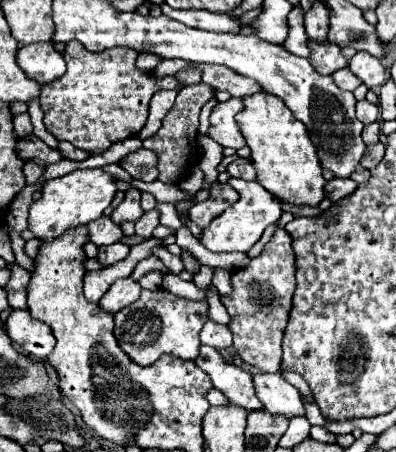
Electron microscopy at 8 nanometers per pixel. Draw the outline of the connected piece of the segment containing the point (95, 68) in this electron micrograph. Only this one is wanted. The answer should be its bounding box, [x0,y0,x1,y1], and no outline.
[40,42,178,154]

